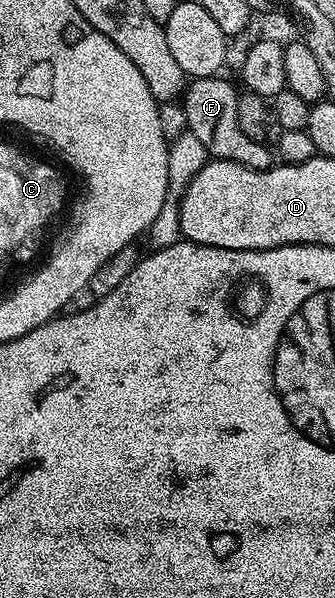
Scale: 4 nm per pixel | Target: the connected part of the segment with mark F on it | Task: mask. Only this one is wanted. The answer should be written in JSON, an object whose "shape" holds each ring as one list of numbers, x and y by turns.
{"shape":[[210,75,204,79,191,79,188,82,181,102,187,118,187,130,201,141,211,159,233,161,249,169,264,171,273,165,273,151,266,142,248,137,237,125,237,101,240,92,224,77]]}

